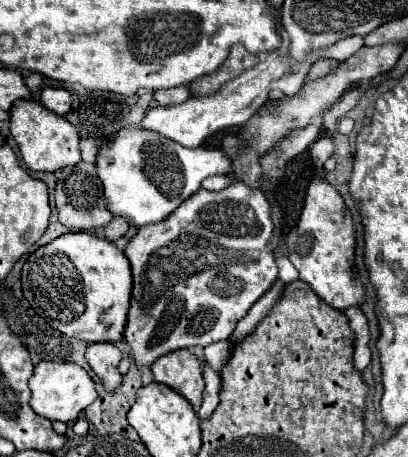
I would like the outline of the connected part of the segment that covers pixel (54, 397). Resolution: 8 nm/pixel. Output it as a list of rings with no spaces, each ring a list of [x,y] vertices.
[[[39,361],[35,365],[35,373],[29,381],[29,387],[33,393],[31,407],[35,409],[35,413],[47,417],[49,421],[65,421],[65,423],[75,421],[77,415],[97,399],[97,391],[91,375],[77,363],[69,363],[69,361],[63,363]]]

